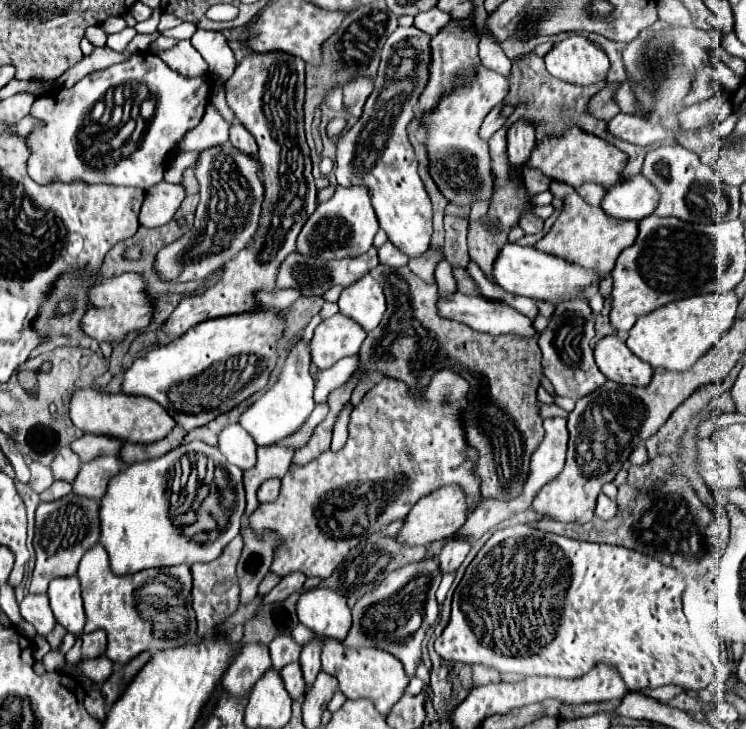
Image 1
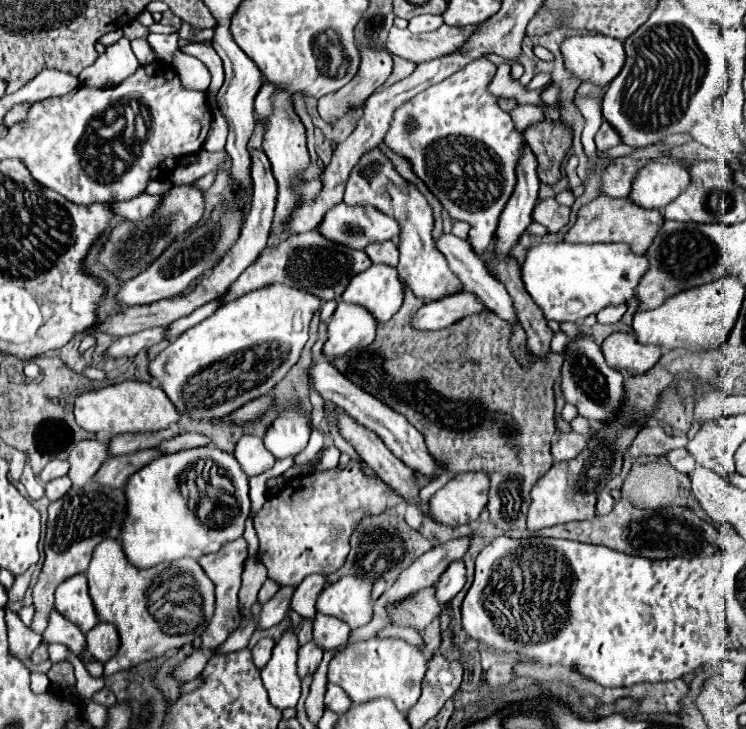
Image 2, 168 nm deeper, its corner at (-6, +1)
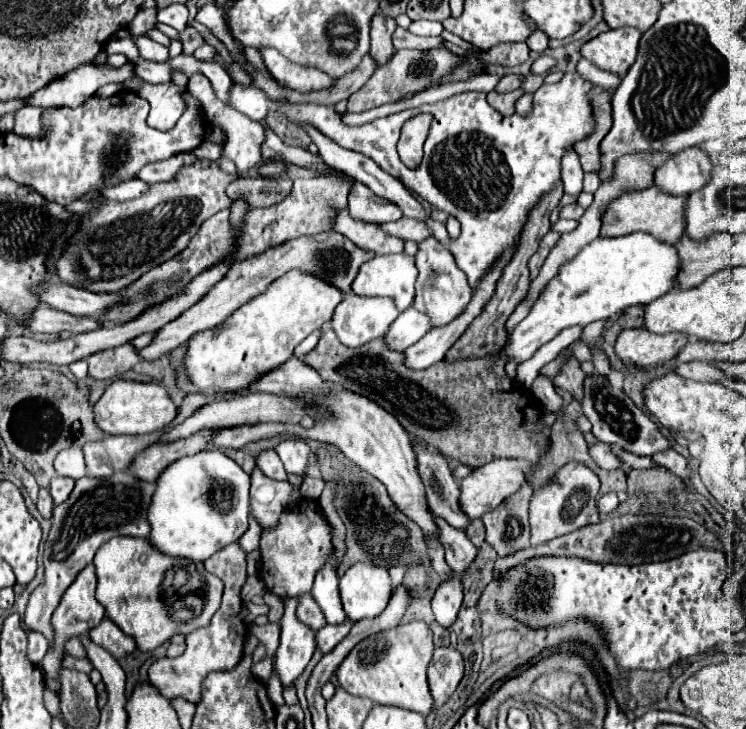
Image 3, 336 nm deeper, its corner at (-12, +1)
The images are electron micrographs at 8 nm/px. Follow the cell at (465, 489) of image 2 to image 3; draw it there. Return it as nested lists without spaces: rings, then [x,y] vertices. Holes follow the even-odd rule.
[[[492,460],[490,464],[484,464],[476,470],[472,470],[466,478],[460,480],[460,508],[462,512],[474,520],[474,518],[482,518],[486,512],[492,512],[506,496],[510,496],[512,492],[516,492],[516,488],[520,488],[524,474],[532,470],[532,464],[522,462],[522,460]]]

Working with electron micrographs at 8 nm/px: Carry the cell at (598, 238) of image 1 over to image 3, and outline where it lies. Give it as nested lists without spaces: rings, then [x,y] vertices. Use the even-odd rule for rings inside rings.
[[[646,188],[640,192],[628,192],[610,202],[602,216],[602,230],[600,236],[624,236],[632,232],[646,232],[652,234],[656,240],[664,244],[674,244],[684,234],[684,220],[682,220],[682,206],[686,198],[668,196],[658,188]]]

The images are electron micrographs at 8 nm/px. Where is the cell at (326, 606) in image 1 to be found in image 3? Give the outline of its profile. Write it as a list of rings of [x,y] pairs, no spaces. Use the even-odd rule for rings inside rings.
[[[354,564],[340,578],[340,598],[352,622],[376,618],[386,608],[392,590],[388,570],[376,564]]]

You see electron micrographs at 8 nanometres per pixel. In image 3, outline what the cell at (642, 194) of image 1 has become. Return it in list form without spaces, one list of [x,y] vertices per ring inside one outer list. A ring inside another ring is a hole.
[[[694,146],[666,160],[654,174],[654,186],[670,196],[688,196],[710,180],[710,172],[708,154]]]

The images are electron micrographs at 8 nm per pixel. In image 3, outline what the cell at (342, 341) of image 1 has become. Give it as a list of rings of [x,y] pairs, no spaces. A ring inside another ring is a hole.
[[[346,294],[332,316],[332,330],[348,348],[364,346],[384,336],[400,312],[388,298]]]

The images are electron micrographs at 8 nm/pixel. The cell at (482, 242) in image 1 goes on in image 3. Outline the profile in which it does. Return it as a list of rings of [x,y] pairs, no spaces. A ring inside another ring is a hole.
[[[574,356],[568,358],[568,362],[562,364],[560,372],[552,378],[552,384],[556,388],[562,388],[562,390],[568,390],[574,398],[582,400],[582,380],[584,380],[584,372],[580,370],[580,364]]]

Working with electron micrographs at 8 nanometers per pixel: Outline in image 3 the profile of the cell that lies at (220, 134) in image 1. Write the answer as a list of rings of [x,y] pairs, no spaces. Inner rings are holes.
[[[204,44],[194,52],[194,58],[200,62],[216,62],[216,56],[218,56],[218,52],[210,44]]]

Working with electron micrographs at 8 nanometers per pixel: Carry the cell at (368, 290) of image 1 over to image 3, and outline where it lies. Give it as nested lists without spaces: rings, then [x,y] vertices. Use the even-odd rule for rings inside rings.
[[[404,252],[374,256],[362,264],[352,290],[358,296],[388,296],[394,300],[398,312],[404,312],[412,306],[416,276],[414,258]]]

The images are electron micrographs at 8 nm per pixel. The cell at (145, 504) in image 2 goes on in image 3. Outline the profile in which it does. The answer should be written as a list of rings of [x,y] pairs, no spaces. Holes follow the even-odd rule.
[[[212,450],[200,452],[190,458],[180,458],[172,462],[156,480],[156,490],[148,506],[150,544],[166,556],[206,560],[220,548],[232,544],[248,530],[250,514],[250,474],[246,474],[234,460],[226,454]],[[226,484],[232,490],[232,510],[218,512],[212,504],[212,488]]]

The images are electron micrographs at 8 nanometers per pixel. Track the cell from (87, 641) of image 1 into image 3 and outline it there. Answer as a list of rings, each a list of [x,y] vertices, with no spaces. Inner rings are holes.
[[[104,618],[96,628],[92,628],[92,630],[90,630],[90,636],[92,636],[92,640],[94,640],[98,646],[106,648],[116,660],[120,660],[120,658],[124,658],[124,656],[128,656],[128,654],[132,654],[132,652],[136,650],[134,640],[132,640],[130,636],[126,636],[126,634],[124,634],[112,620],[108,620],[108,618]]]

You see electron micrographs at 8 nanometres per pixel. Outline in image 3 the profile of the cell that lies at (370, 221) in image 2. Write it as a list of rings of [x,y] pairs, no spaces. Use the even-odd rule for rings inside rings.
[[[400,218],[396,222],[386,222],[386,224],[378,224],[386,234],[396,236],[400,240],[414,240],[414,242],[422,242],[430,236],[430,230],[426,228],[424,222],[420,220],[412,220],[412,218]]]

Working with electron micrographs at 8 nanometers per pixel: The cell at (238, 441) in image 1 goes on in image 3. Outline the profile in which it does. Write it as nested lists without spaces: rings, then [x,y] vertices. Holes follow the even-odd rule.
[[[262,450],[256,456],[256,468],[262,474],[266,474],[268,478],[274,478],[274,480],[284,480],[286,478],[286,470],[282,466],[282,460],[278,458],[278,454],[274,450]]]

